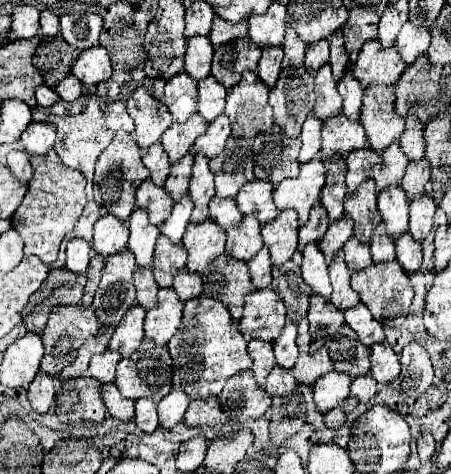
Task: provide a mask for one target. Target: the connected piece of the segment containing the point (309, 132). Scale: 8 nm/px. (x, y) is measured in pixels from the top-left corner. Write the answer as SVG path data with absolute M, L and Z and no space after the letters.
M310 113L308 119L304 121L304 127L300 133L300 141L302 141L302 149L298 155L300 165L308 163L320 151L320 131L322 131L322 121Z

